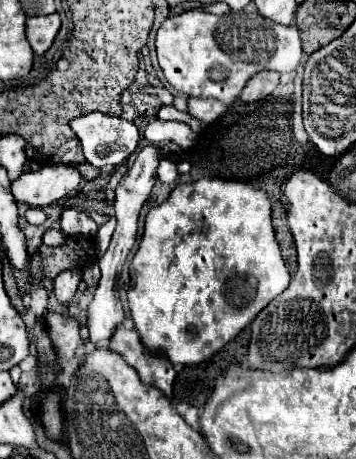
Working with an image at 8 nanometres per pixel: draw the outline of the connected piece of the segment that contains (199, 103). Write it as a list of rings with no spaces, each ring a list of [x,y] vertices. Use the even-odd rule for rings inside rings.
[[[188,98],[188,114],[196,120],[202,120],[206,124],[212,124],[226,112],[226,106],[212,98]]]

